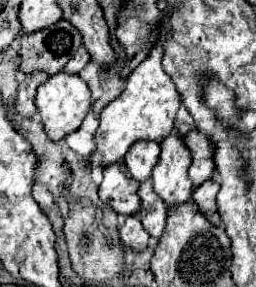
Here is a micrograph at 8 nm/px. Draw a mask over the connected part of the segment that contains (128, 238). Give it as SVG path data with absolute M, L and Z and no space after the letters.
M126 216L124 224L120 226L120 240L124 246L132 248L132 250L146 250L148 248L148 232L142 228L142 222L138 222L136 216Z

